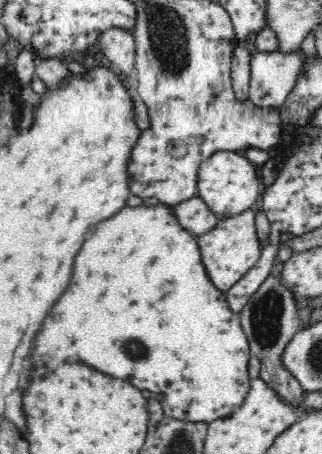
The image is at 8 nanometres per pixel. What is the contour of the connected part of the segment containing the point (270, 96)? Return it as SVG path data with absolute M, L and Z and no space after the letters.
M250 53L249 99L260 108L279 109L295 85L304 66L304 53Z

